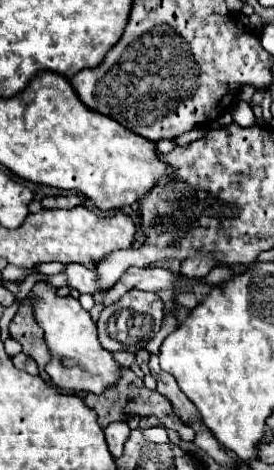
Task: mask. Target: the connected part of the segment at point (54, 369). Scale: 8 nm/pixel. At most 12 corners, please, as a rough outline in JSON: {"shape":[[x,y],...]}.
{"shape":[[31,288],[45,370],[61,390],[101,394],[119,364],[77,298]]}

